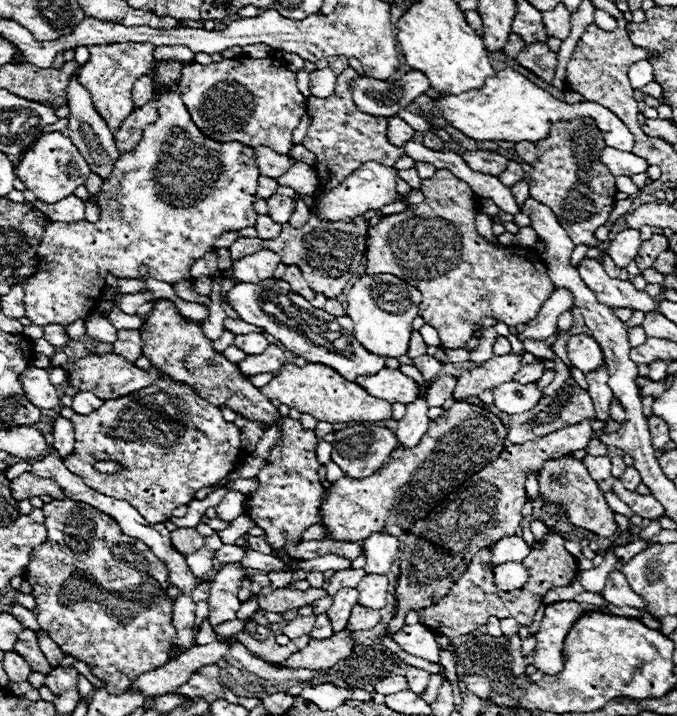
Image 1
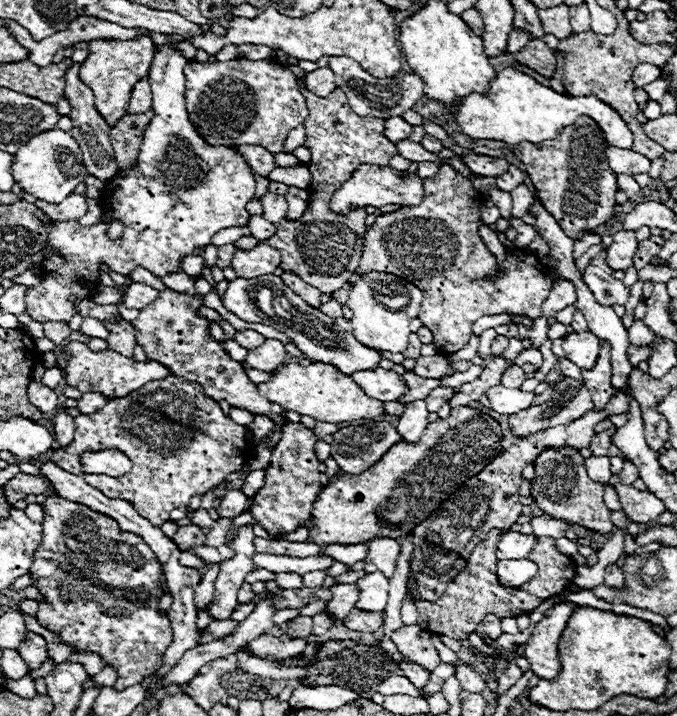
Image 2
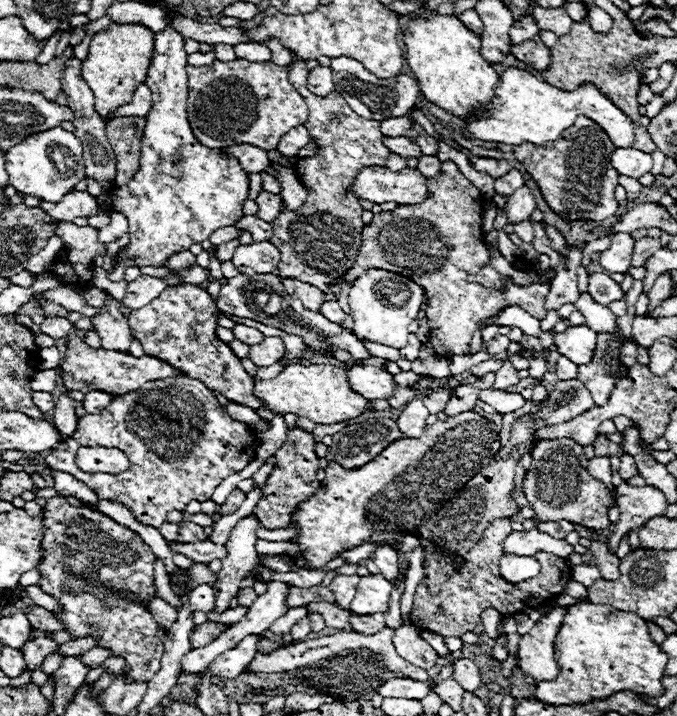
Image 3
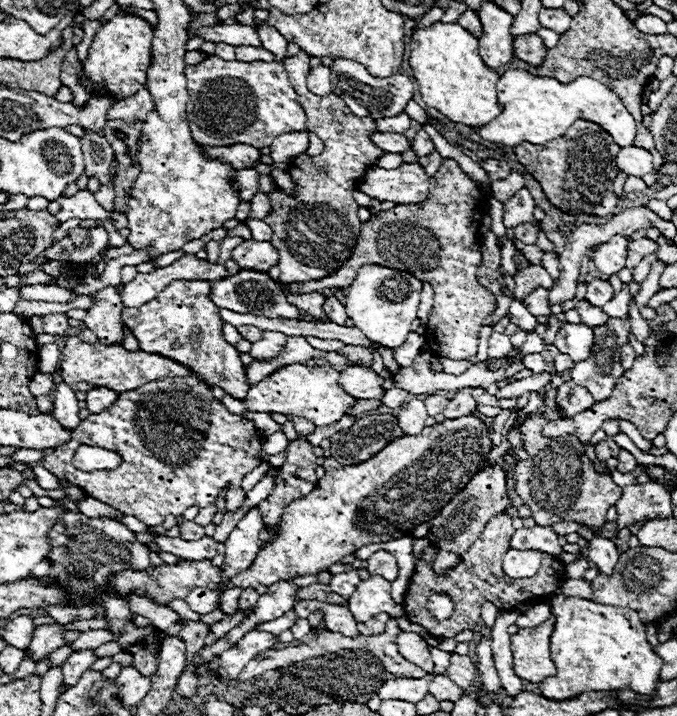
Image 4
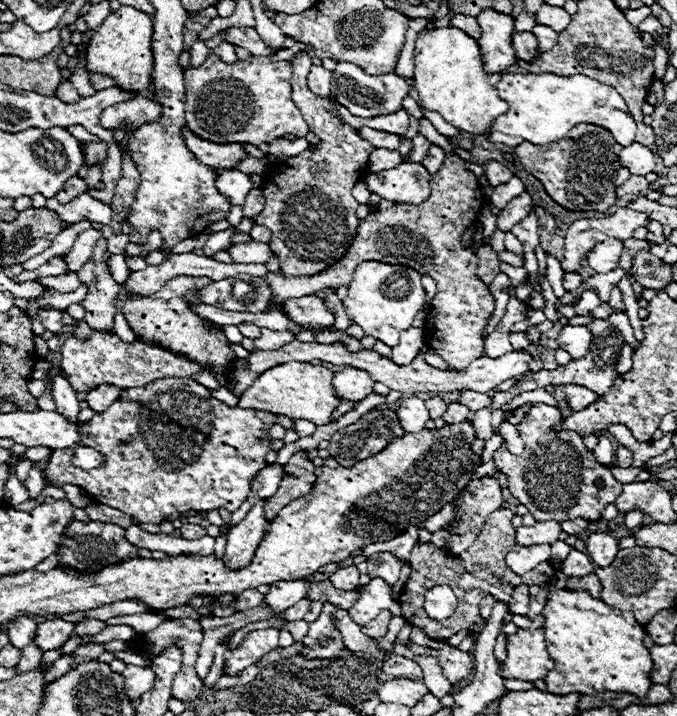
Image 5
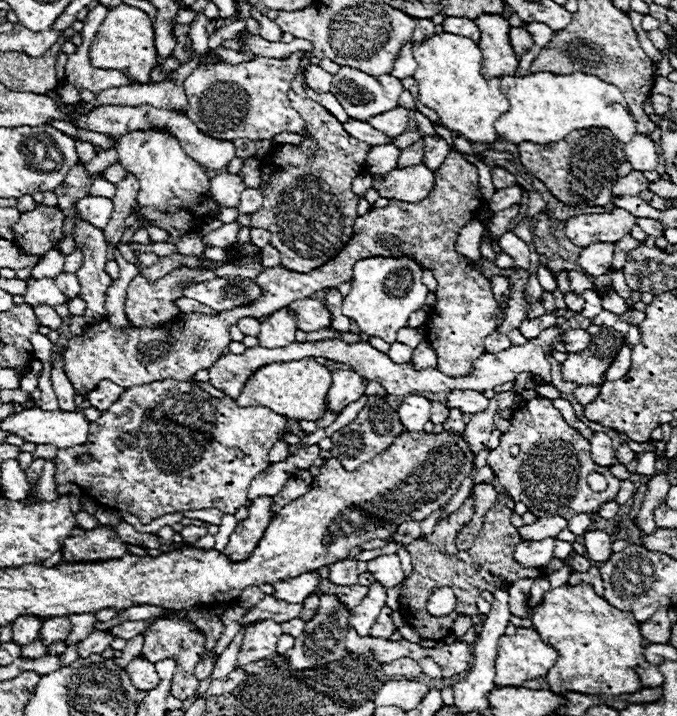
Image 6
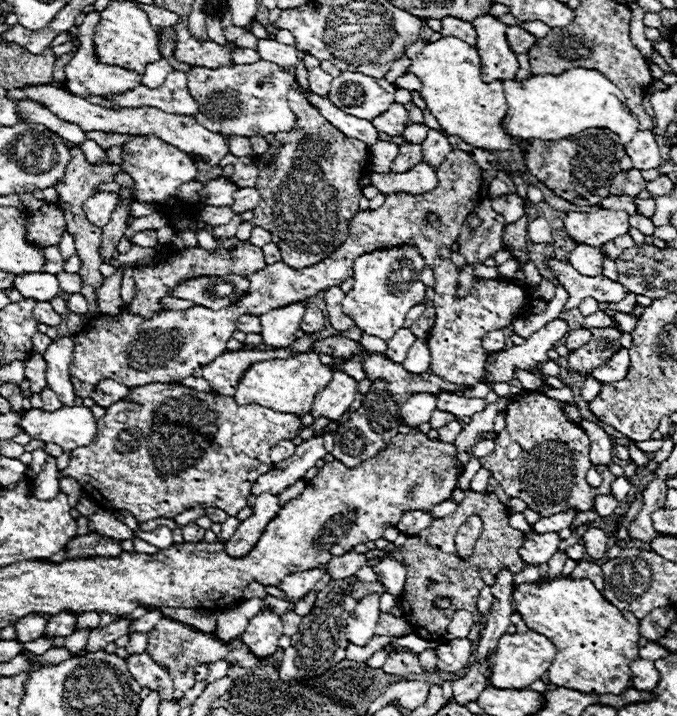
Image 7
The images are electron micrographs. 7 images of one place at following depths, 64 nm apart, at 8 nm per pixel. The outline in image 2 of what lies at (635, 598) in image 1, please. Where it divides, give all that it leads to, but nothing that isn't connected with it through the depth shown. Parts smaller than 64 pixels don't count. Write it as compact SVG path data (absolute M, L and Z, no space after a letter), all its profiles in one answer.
M612 564L612 566L606 568L604 584L610 586L610 588L614 588L614 590L620 590L624 586L624 574L622 574L622 570L616 564Z

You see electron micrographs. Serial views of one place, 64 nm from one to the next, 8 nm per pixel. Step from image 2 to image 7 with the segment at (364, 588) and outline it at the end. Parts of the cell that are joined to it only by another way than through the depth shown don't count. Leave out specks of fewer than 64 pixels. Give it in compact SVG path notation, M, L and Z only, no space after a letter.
M368 594L356 604L350 622L346 622L348 640L356 646L366 646L368 640L374 636L378 616L380 616L380 594Z

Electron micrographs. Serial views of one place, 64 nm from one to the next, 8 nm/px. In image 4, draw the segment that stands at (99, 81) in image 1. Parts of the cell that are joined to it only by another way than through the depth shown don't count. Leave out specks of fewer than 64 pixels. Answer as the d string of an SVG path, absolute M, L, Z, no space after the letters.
M116 14L110 22L106 22L90 44L88 58L84 60L84 74L94 84L98 96L110 94L114 100L130 98L146 84L146 70L152 60L152 28L146 20L134 18L132 14Z

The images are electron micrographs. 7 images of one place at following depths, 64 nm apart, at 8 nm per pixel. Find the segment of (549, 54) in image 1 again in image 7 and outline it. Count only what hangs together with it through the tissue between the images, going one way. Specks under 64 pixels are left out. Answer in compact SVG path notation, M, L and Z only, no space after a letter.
M508 26L506 30L506 38L510 42L510 48L516 54L526 54L530 50L530 46L536 42L536 38L532 34L528 34L524 28L520 26Z

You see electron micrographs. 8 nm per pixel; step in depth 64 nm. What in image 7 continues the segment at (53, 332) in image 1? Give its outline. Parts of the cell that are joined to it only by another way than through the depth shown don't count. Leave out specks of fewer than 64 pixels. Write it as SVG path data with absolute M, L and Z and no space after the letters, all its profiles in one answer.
M38 302L34 308L34 318L46 326L60 326L60 322L62 322L62 316L52 310L50 302Z

